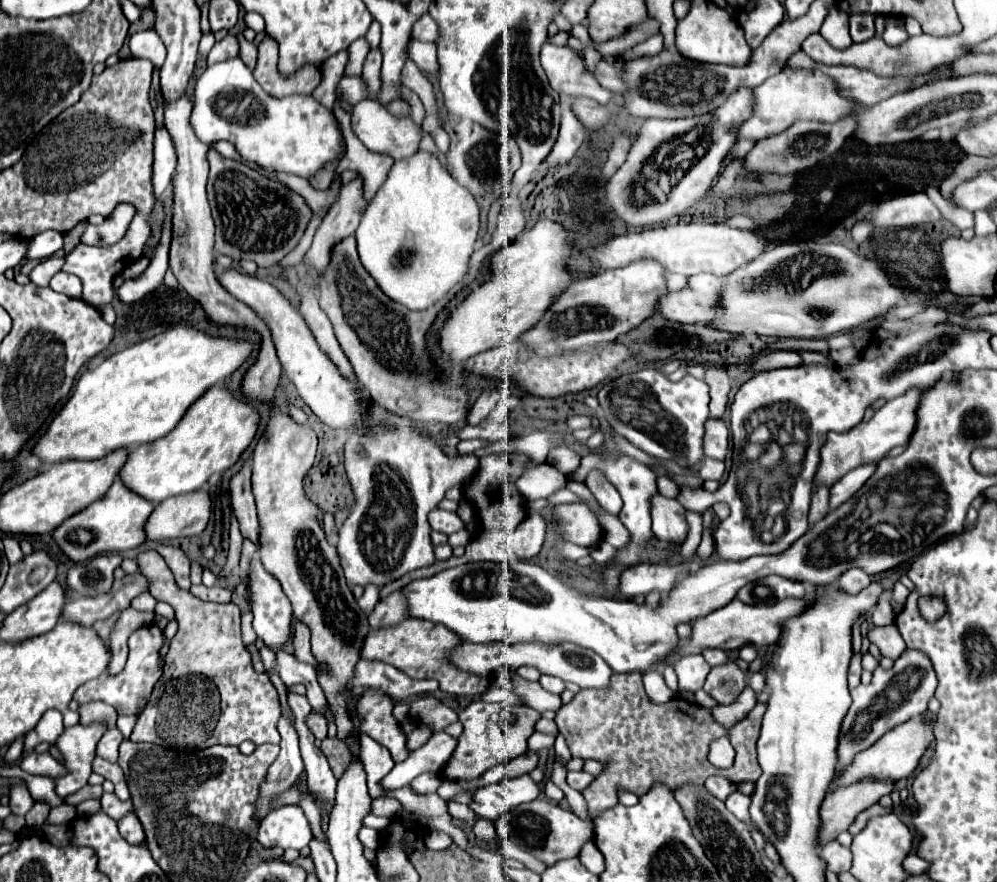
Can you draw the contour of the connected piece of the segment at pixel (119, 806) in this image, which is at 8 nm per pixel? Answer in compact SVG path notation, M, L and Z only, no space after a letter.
M103 791L103 795L101 795L101 811L107 813L111 819L117 821L117 819L121 819L125 813L133 811L133 805L131 805L129 801L121 801L121 799L117 799L115 793L107 793L107 791Z

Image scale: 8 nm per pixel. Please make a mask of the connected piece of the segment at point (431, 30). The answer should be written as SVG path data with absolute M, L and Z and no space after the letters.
M425 13L425 15L421 15L419 20L415 22L411 33L415 37L419 37L419 41L431 41L431 43L435 43L437 41L437 23Z

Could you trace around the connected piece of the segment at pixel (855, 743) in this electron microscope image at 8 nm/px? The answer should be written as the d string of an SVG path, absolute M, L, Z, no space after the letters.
M915 649L903 651L903 655L899 655L899 659L889 671L883 671L881 667L877 667L873 671L873 681L869 685L859 685L857 689L851 691L853 703L849 707L847 717L843 719L841 735L839 735L839 751L837 751L839 763L843 765L851 763L855 753L871 747L887 731L925 713L927 703L931 701L935 689L937 689L935 671L927 655L923 655L921 651L915 651Z

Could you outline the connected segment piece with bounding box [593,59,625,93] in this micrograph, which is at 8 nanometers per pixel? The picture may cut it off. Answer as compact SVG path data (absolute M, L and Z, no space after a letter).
M601 59L601 61L597 63L597 67L595 67L593 75L595 75L595 79L597 79L605 89L615 91L615 93L625 91L625 85L623 85L623 81L621 81L619 71L617 71L611 63L607 63L605 59Z

